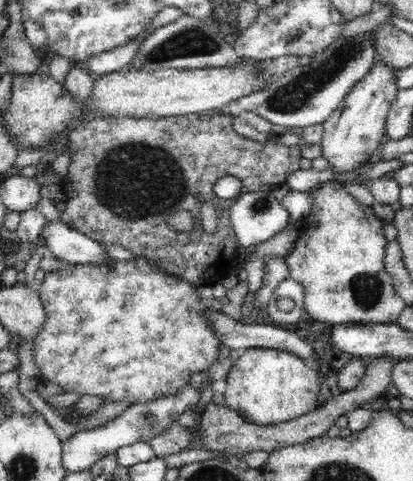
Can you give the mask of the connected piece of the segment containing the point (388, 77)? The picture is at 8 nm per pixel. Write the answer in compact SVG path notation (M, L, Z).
M378 58L376 66L367 74L361 82L353 86L351 92L335 112L323 122L323 134L319 144L322 148L322 155L327 157L333 164L333 172L349 172L357 166L367 162L369 156L375 152L379 138L382 138L386 130L386 118L389 114L391 104L397 96L397 68L388 68L382 58Z

